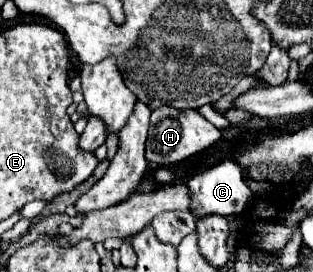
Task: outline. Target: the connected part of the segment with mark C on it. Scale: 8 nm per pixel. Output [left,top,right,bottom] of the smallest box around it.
[187,159,255,217]

